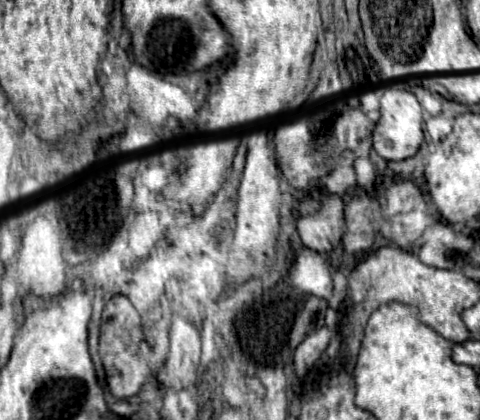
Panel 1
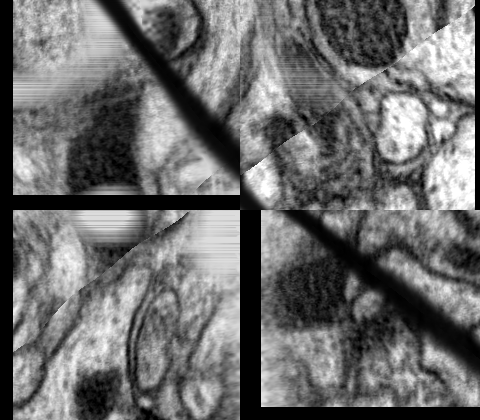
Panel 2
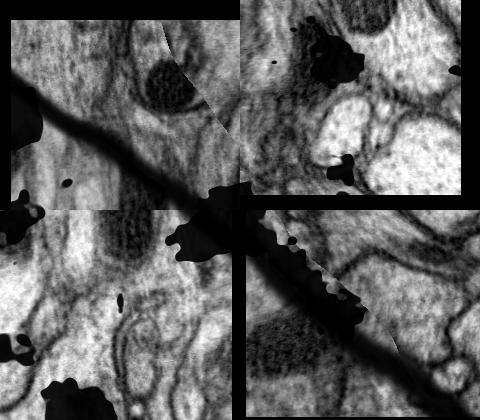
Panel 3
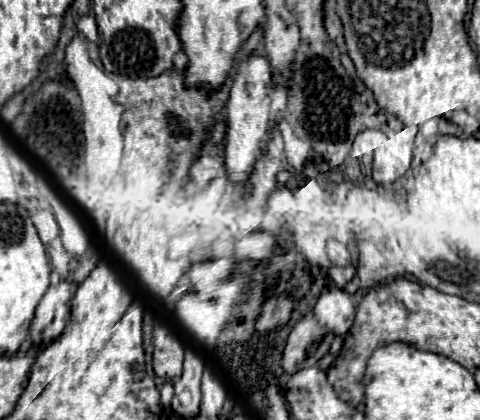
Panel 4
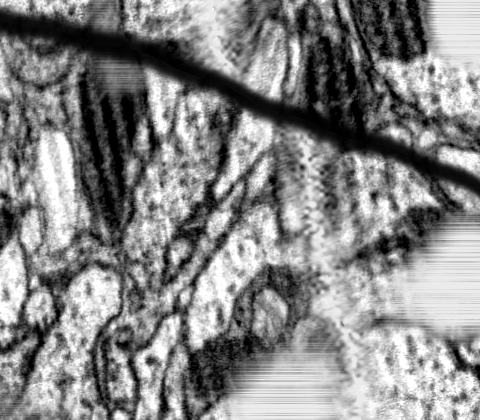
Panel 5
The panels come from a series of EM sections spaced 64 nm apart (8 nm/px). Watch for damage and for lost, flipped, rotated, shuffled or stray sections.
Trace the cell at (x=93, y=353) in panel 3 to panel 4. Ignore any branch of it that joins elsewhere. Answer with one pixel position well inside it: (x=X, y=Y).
(x=95, y=394)

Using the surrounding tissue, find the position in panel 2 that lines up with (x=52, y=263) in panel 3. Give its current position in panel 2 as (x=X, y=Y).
(x=41, y=268)

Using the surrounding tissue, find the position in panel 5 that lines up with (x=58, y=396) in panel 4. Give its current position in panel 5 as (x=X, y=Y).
(x=24, y=414)

